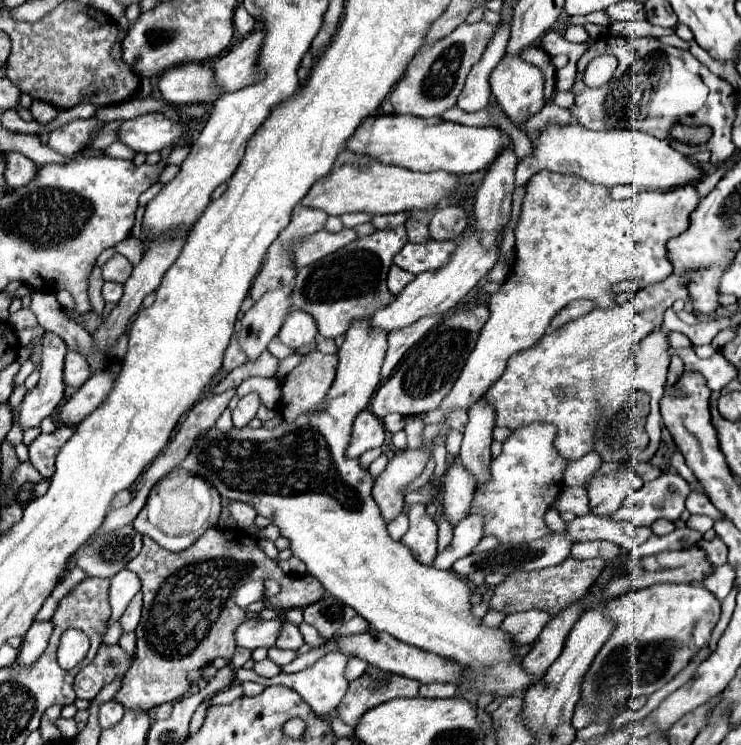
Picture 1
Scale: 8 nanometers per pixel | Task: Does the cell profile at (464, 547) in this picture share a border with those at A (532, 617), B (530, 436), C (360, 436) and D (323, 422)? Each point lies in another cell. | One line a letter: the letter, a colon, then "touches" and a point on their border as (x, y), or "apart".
A: apart
B: touches (483, 521)
C: apart
D: touches (440, 569)

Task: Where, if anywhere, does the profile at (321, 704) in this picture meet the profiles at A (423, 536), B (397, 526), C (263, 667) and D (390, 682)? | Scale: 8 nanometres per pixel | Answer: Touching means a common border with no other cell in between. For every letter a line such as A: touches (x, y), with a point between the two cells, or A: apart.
A: apart
B: apart
C: touches (263, 675)
D: touches (342, 698)

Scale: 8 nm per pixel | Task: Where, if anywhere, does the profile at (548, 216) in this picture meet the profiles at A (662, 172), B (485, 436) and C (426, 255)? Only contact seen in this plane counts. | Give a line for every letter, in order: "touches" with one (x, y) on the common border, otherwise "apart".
A: touches (566, 173)
B: touches (474, 401)
C: apart

